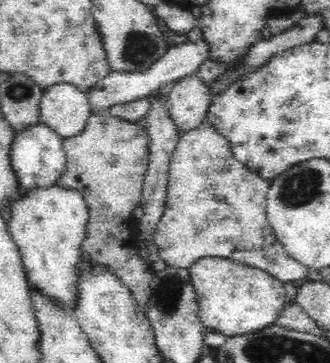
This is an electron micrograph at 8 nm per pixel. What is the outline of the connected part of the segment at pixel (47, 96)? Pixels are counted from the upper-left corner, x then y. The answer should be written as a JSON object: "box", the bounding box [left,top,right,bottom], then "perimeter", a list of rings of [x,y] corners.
{"box":[39,83,92,139],"perimeter":[[[72,83],[49,85],[39,103],[40,122],[62,139],[82,133],[92,116],[88,93]]]}

